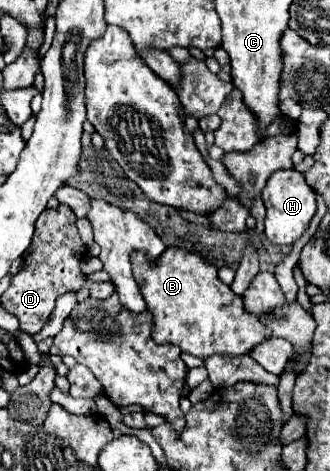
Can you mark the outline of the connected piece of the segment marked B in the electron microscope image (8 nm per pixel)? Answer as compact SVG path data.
M168 247L164 251L164 255L158 259L158 263L150 263L142 253L134 253L132 259L134 259L132 261L134 279L142 291L142 297L146 299L148 311L154 317L152 335L154 335L156 343L178 345L184 353L190 353L200 359L208 359L212 355L230 355L230 357L248 355L258 343L272 337L272 331L258 317L250 315L244 309L242 297L236 295L228 285L224 285L218 279L218 269L214 265L204 263L198 253Z

